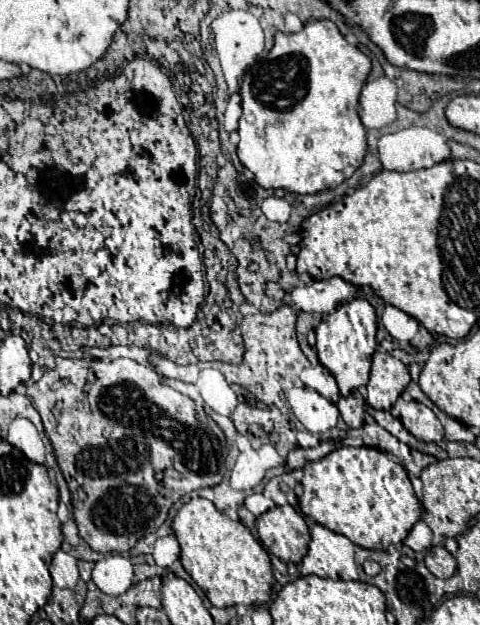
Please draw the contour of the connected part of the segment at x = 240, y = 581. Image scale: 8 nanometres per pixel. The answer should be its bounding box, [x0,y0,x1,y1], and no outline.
[173,498,273,608]

